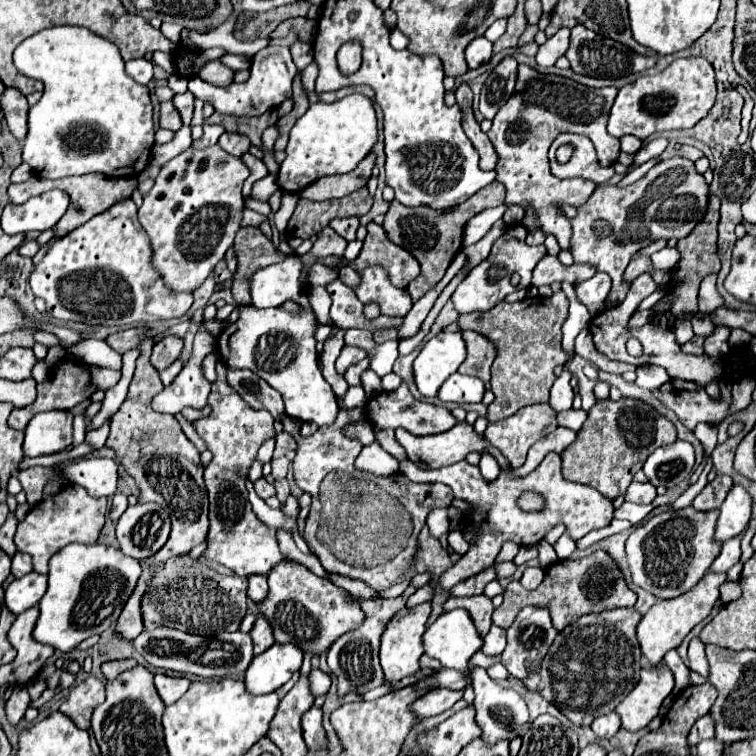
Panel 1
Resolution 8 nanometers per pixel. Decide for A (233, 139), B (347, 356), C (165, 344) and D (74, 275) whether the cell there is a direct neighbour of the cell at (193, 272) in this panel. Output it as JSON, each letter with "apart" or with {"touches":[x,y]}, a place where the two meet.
{"A":{"touches":[228,152]},"B":"apart","C":"apart","D":{"touches":[152,258]}}

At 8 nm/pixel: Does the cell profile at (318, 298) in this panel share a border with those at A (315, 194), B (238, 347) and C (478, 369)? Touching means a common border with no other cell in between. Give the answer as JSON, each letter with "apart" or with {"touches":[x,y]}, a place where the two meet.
{"A":"apart","B":{"touches":[315,315]},"C":"apart"}

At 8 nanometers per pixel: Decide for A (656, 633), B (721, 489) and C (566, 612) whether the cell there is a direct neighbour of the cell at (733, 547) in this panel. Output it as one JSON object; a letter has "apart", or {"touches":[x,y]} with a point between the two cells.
{"A":{"touches":[717,571]},"B":"apart","C":"apart"}

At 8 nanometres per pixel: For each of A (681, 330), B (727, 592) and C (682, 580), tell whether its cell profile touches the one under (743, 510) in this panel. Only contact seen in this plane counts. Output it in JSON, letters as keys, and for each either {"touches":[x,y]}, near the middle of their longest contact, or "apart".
{"A":"apart","B":"apart","C":{"touches":[715,528]}}

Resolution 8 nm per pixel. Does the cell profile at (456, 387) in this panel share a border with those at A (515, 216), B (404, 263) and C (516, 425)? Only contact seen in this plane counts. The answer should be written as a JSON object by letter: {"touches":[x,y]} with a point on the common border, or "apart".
{"A":"apart","B":"apart","C":"apart"}

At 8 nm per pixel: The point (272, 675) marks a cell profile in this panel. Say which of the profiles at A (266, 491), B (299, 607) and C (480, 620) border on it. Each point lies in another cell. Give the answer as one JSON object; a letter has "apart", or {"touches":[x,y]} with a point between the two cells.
{"A":"apart","B":{"touches":[293,643]},"C":"apart"}

